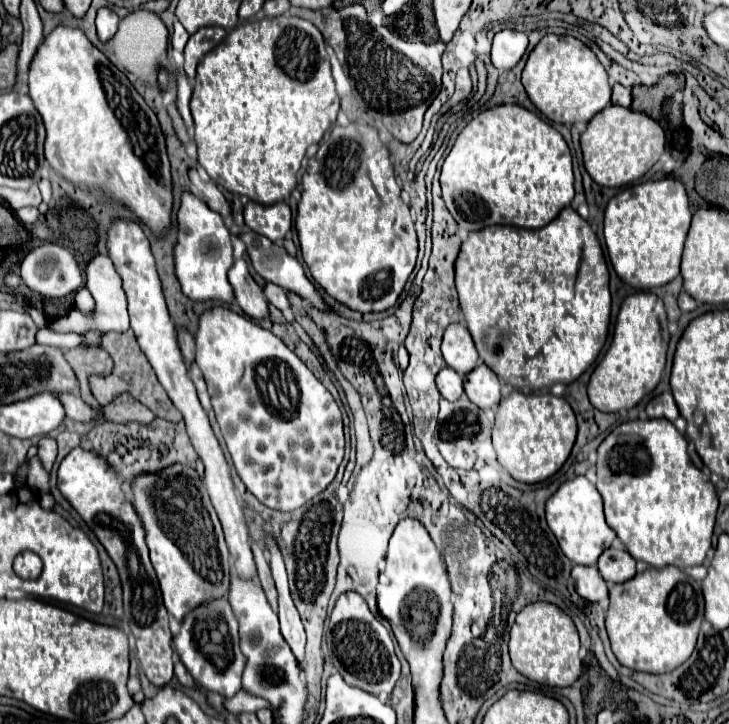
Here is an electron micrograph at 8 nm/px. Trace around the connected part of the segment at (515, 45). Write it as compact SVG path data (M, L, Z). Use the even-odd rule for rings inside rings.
M516 30L498 32L492 42L494 68L498 68L500 72L512 70L520 62L522 54L526 52L526 46L528 46L528 38L524 32L516 32Z

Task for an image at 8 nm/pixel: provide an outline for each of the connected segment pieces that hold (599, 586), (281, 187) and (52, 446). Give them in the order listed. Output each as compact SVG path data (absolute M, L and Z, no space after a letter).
M596 558L596 564L592 564L592 566L574 564L572 562L572 582L574 582L574 588L588 602L600 602L600 600L604 600L608 596L606 582L600 578L600 572L596 570L596 567L598 568L597 561L598 558Z
M294 16L250 20L230 30L220 46L200 60L190 100L198 162L208 176L228 192L248 196L260 204L288 200L290 192L296 188L296 174L302 158L308 148L318 144L324 132L334 126L338 108L340 98L320 30L312 22Z
M52 436L40 438L40 442L38 442L38 456L40 456L44 468L50 472L50 468L54 464L54 458L56 458L56 440Z

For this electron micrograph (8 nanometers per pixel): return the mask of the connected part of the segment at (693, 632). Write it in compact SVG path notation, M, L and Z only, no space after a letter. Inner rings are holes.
M666 566L662 570L648 568L628 582L610 584L606 632L614 656L626 668L652 674L674 670L692 654L702 620L704 598L700 582L686 576L676 566Z

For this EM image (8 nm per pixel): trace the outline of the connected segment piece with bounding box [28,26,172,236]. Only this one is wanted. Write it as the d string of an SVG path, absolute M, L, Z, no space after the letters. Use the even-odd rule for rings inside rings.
M56 26L42 40L30 62L28 86L30 98L46 124L44 154L50 166L74 184L86 184L88 188L108 192L112 198L124 202L140 220L144 220L156 236L162 236L170 226L172 208L170 162L156 114L130 86L128 78L120 70L114 72L114 64L96 46L92 46L82 30Z

